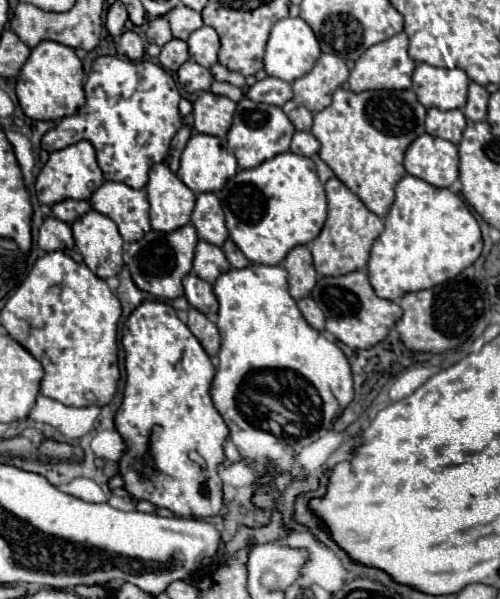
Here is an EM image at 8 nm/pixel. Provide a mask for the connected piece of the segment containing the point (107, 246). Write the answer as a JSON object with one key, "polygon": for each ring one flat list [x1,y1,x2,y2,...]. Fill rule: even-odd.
{"polygon":[[89,210,71,224,71,230,83,262,99,278,119,274,123,268,123,240,117,232,117,224,111,218]]}

